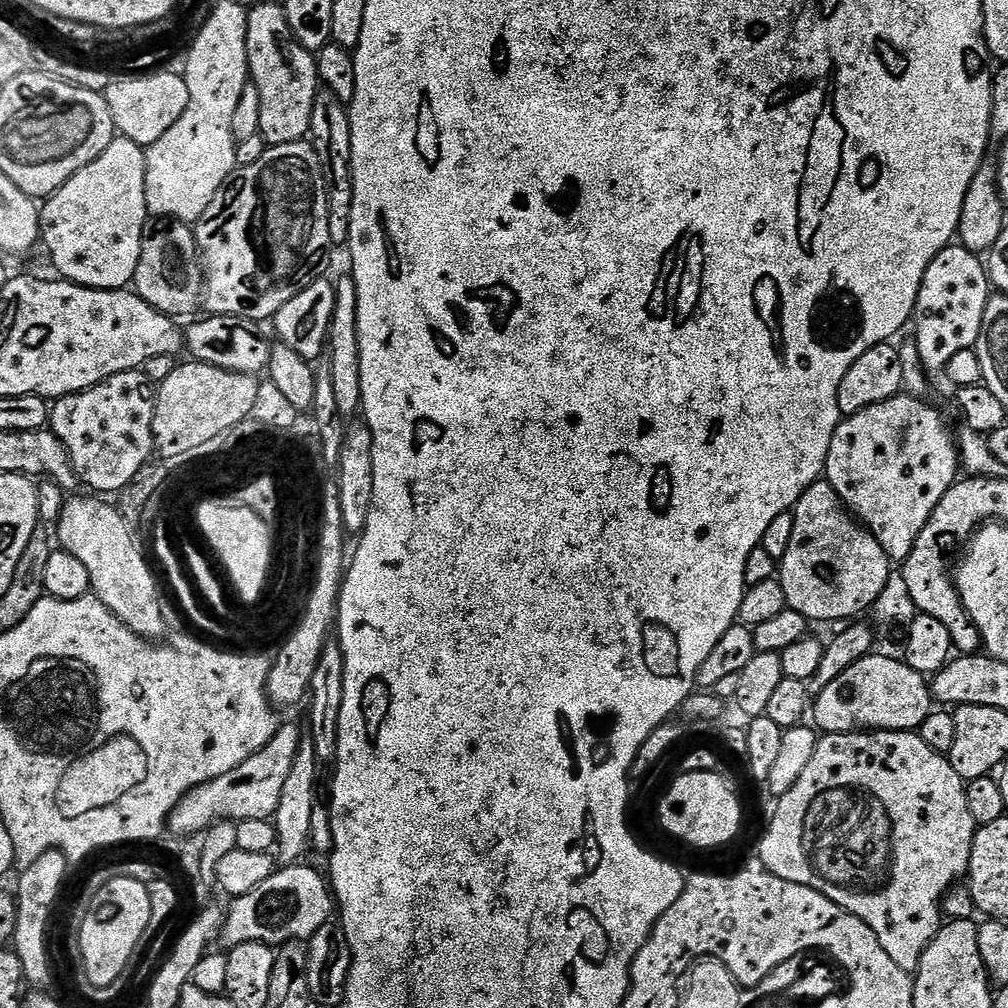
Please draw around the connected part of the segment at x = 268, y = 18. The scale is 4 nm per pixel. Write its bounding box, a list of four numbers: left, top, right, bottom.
[246,3,321,145]

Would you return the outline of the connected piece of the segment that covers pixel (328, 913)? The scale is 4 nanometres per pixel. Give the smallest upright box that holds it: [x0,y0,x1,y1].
[218,862,334,949]

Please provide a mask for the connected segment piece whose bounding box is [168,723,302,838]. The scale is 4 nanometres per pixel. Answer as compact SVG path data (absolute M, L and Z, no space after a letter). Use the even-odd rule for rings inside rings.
M285 723L277 730L275 738L261 752L242 762L242 766L187 792L169 816L168 828L176 831L173 833L177 837L192 838L197 835L195 832L207 832L217 821L239 822L250 818L272 820L278 810L282 786L290 775L290 768L294 766L301 739L302 732L294 725Z

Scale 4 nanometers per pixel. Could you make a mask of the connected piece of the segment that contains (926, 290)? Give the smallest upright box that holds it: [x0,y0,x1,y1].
[914,246,989,374]

